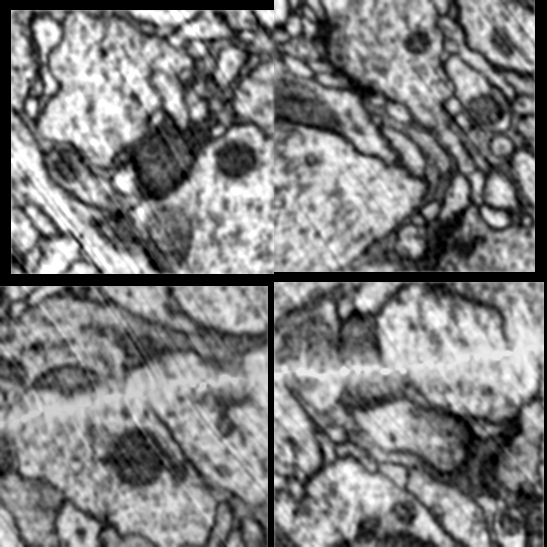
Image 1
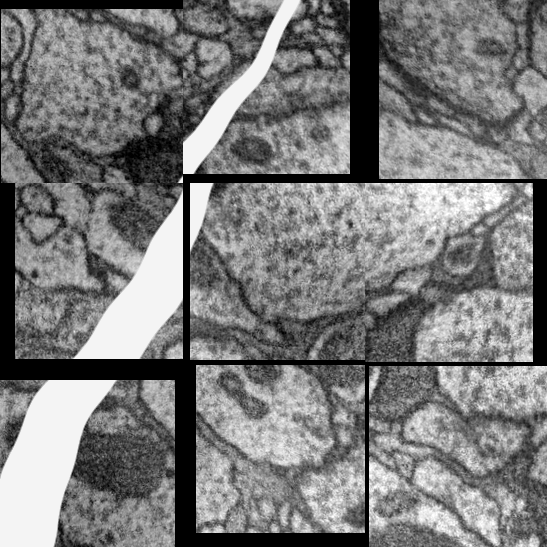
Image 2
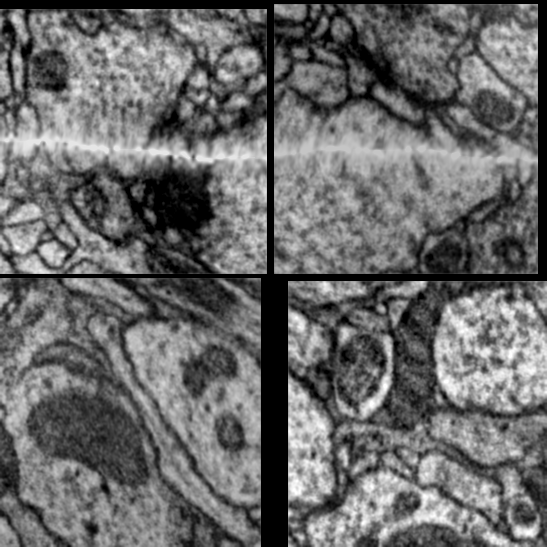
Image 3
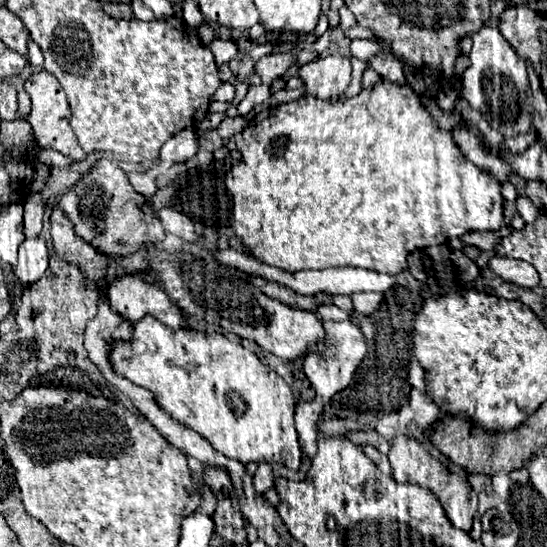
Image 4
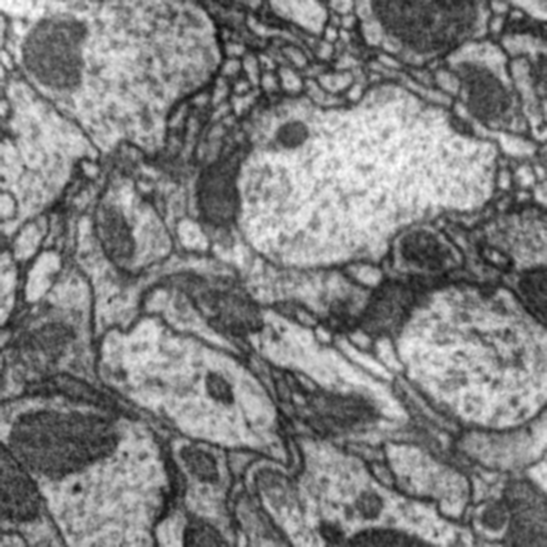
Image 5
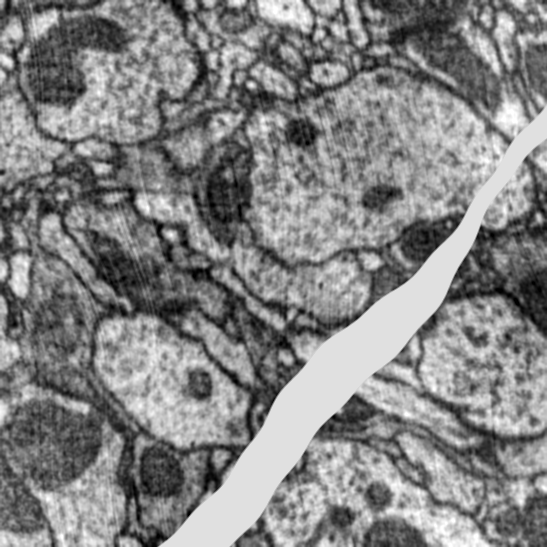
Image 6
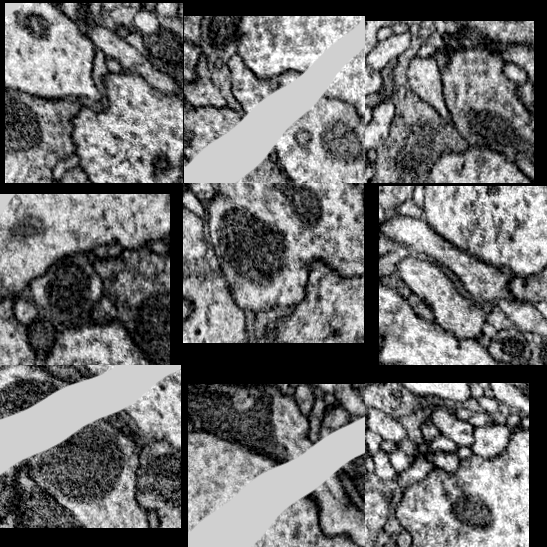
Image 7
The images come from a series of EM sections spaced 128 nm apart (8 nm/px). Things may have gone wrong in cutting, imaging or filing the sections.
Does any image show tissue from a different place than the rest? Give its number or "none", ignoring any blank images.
none

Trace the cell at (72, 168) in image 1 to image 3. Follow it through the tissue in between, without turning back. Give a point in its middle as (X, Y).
(108, 206)

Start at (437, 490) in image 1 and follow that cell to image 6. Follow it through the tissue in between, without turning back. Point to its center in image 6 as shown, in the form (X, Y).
(448, 484)

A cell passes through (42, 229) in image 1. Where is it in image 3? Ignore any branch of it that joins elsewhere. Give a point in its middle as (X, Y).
(64, 235)

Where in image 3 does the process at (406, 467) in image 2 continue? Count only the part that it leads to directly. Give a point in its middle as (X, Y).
(412, 459)

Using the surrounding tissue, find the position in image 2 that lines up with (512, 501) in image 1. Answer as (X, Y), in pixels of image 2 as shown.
(528, 504)

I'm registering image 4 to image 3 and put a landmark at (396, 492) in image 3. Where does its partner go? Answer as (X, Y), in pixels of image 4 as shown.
(364, 477)

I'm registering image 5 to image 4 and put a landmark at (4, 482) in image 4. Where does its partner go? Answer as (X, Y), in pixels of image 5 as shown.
(12, 486)

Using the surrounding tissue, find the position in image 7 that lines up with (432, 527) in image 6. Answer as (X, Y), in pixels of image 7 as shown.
(439, 356)

